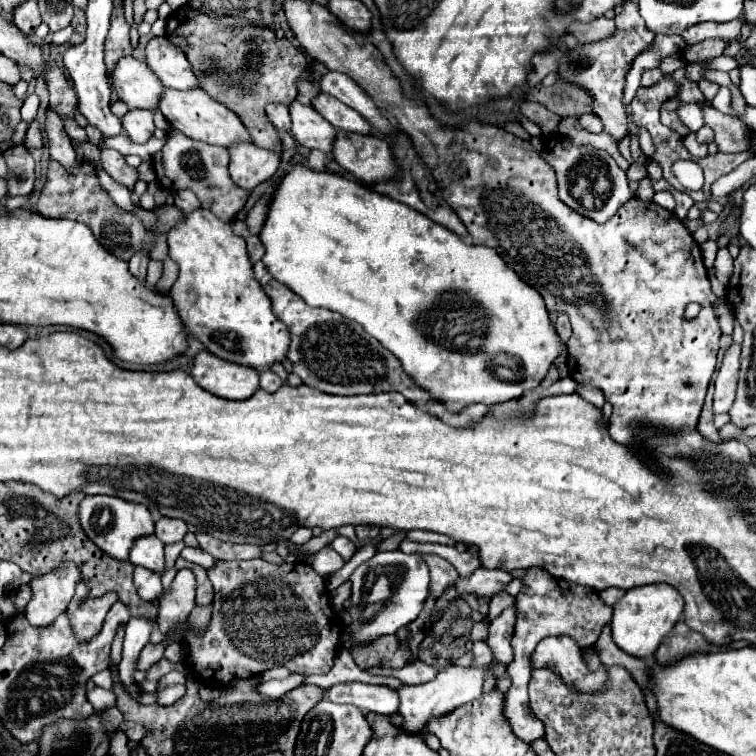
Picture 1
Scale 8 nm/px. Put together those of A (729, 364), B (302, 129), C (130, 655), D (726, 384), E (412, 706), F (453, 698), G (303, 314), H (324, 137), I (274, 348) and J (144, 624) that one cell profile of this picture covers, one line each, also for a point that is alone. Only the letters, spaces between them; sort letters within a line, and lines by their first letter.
A D
B H
C J
E F
G
I

